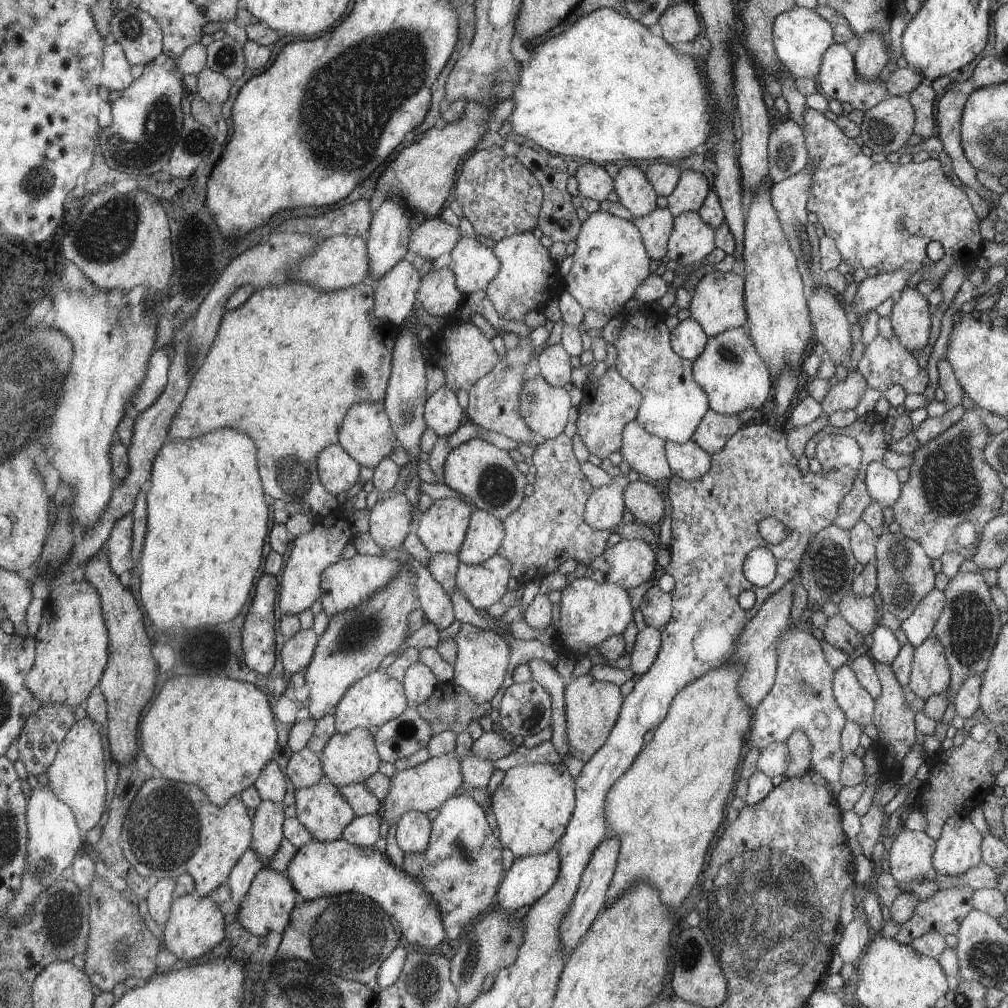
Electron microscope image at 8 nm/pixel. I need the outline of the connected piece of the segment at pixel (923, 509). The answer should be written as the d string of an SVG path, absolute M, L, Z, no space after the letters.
M974 404L972 408L965 410L966 414L962 420L954 426L950 426L946 432L930 440L924 446L919 445L918 450L913 453L914 462L910 467L910 478L908 482L902 484L901 495L898 500L891 506L894 510L895 521L900 524L901 533L906 538L915 540L922 546L926 556L934 560L941 558L942 554L948 551L961 554L966 559L971 559L976 554L976 544L970 548L962 548L956 542L956 528L962 522L972 522L977 530L981 532L996 516L1001 515L1000 507L1002 506L1002 494L1004 485L1000 481L999 472L996 472L986 462L984 458L984 448L991 438L988 427L983 421L983 412Z

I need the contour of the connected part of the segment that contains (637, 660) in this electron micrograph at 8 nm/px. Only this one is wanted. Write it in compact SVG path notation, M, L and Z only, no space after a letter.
M648 626L638 631L633 651L631 652L630 669L636 677L642 676L656 660L661 647L661 629Z

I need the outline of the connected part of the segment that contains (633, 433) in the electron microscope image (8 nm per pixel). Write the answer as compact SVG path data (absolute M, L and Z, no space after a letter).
M631 421L623 431L620 454L641 478L664 484L672 477L672 471L668 466L666 444L667 441L649 433L643 425Z

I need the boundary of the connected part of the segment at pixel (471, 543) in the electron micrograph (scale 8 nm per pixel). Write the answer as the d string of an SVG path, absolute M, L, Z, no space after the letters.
M476 509L476 512L472 512L471 526L467 528L462 550L458 552L459 562L472 566L482 564L497 553L505 538L506 526L504 526L503 520L498 520L492 514Z

